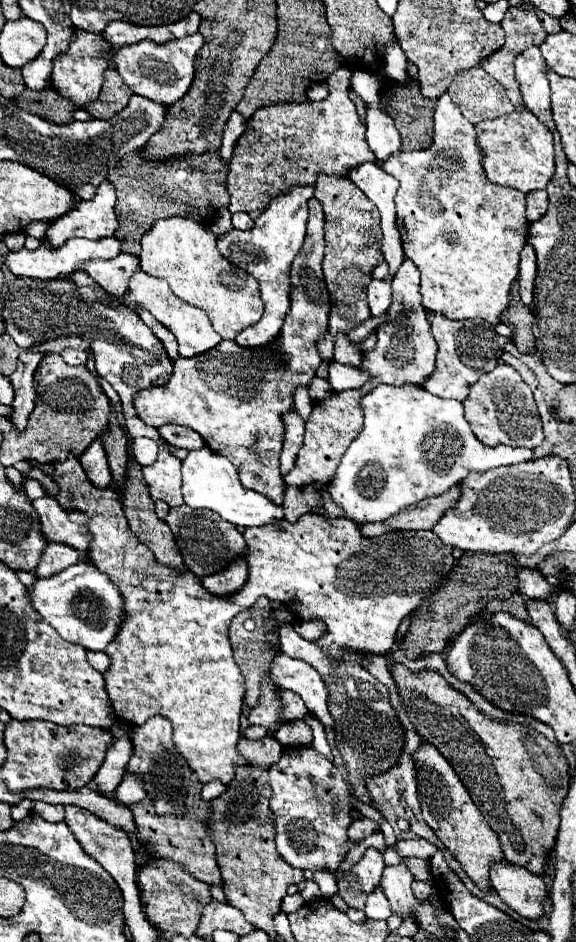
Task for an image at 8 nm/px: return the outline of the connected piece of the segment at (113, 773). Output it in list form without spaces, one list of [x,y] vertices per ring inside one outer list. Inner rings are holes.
[[[115,723],[109,731],[113,731],[117,739],[113,739],[113,747],[109,747],[105,763],[101,765],[101,771],[97,771],[93,779],[101,795],[109,795],[117,789],[133,753],[133,743],[129,743],[129,731],[131,731],[129,723]]]

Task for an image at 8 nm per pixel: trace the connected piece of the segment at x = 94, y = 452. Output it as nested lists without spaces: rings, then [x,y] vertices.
[[[99,437],[85,449],[85,453],[79,457],[79,461],[81,461],[81,465],[83,465],[87,477],[91,479],[93,485],[107,487],[109,483],[113,483],[113,477],[111,477],[107,459],[105,459],[105,451],[103,451]]]

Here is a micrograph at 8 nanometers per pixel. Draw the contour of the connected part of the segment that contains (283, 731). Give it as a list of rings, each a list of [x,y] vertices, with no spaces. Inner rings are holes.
[[[291,721],[291,723],[285,723],[285,727],[281,727],[275,733],[275,739],[281,745],[299,747],[299,745],[309,745],[313,735],[311,735],[311,727],[305,721]]]

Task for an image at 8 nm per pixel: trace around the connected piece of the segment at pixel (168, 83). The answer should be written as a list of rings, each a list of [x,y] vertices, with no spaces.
[[[193,33],[183,39],[167,41],[163,45],[153,43],[153,41],[139,41],[139,43],[115,49],[117,55],[113,55],[113,61],[117,65],[117,73],[121,75],[121,79],[127,83],[127,87],[133,93],[149,97],[155,103],[173,105],[187,93],[187,89],[193,81],[193,73],[195,73],[193,61],[201,47],[203,47],[201,33]]]

